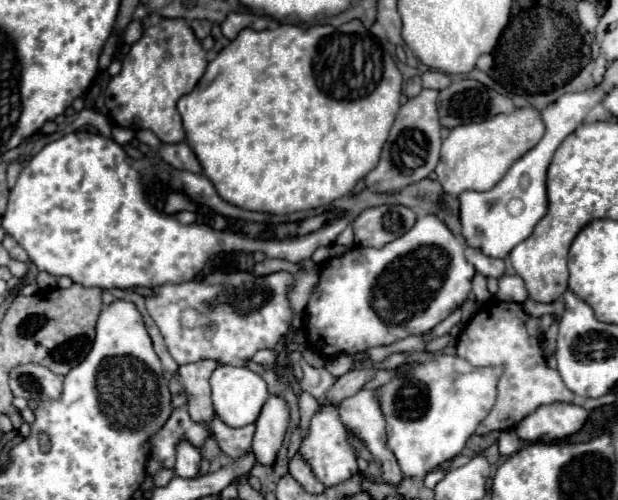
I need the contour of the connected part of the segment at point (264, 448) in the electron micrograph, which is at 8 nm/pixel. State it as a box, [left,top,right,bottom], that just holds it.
[252,394,290,464]

